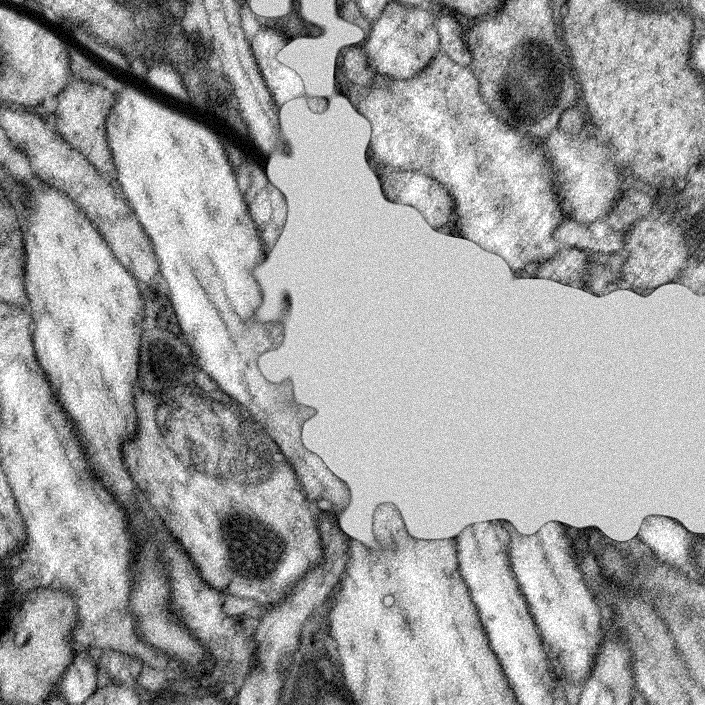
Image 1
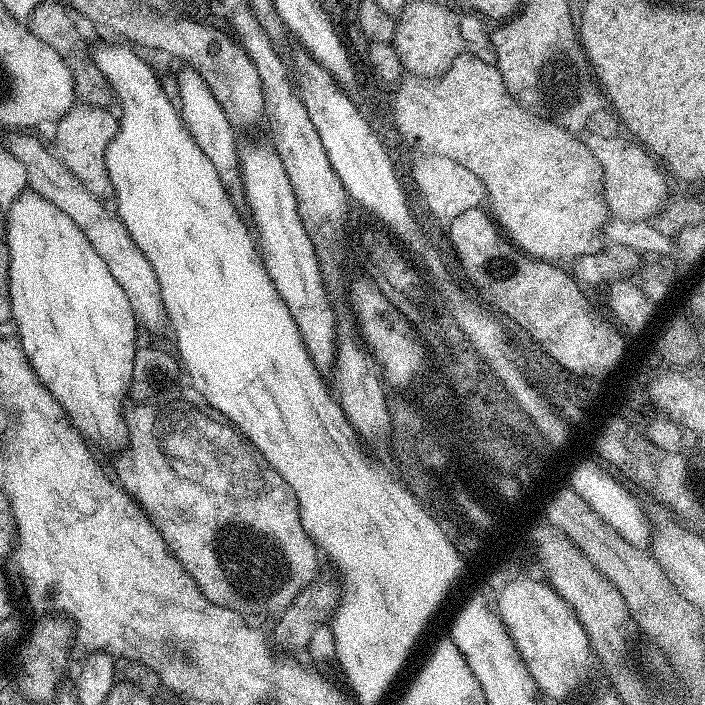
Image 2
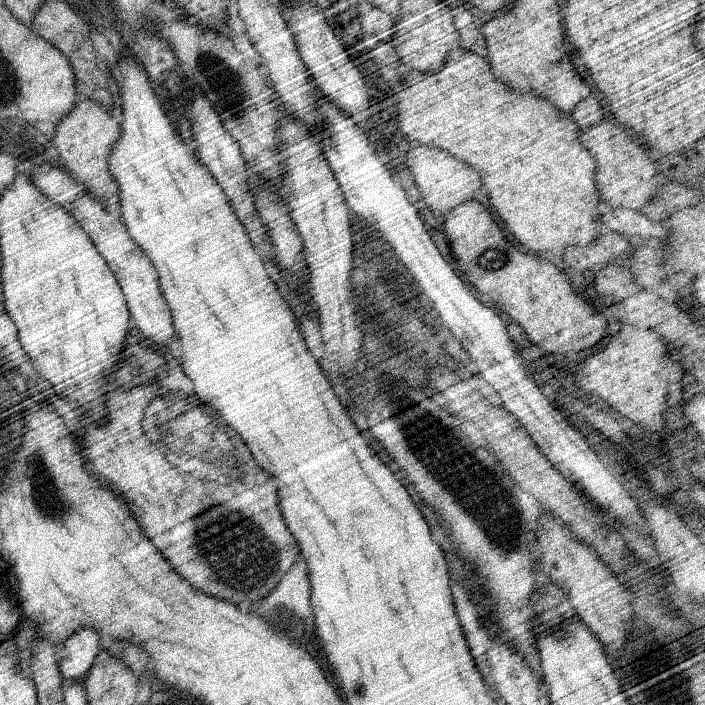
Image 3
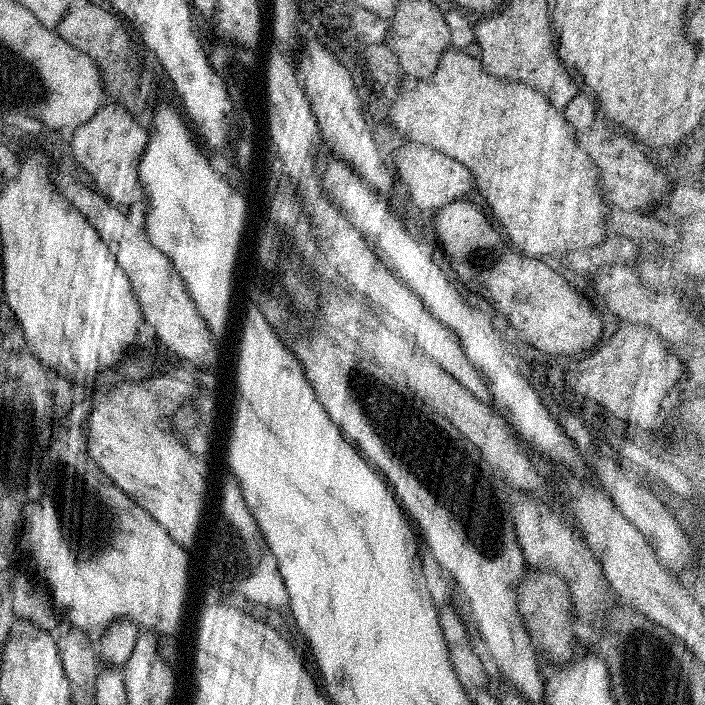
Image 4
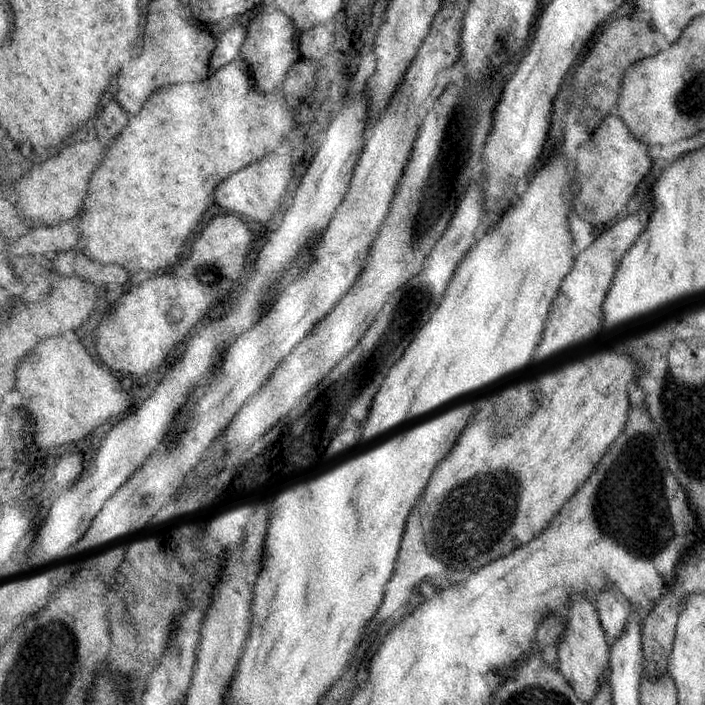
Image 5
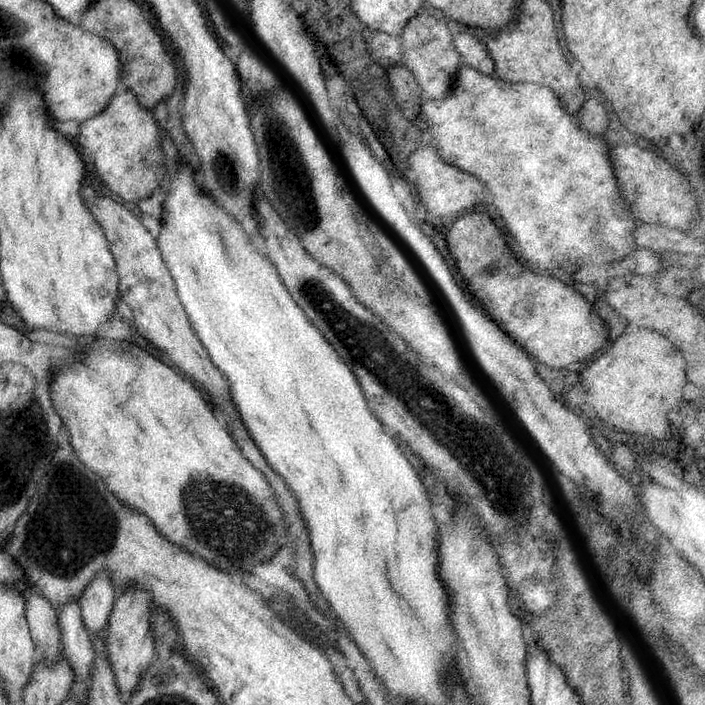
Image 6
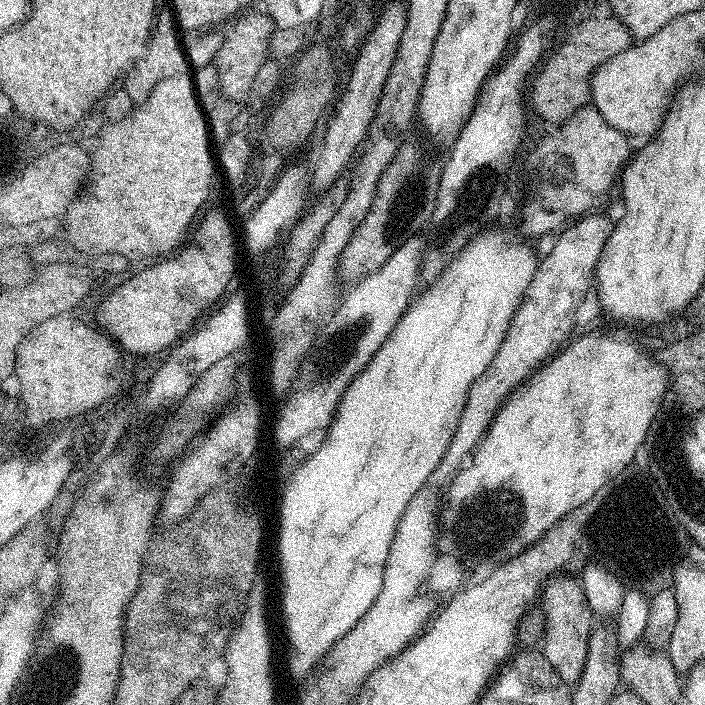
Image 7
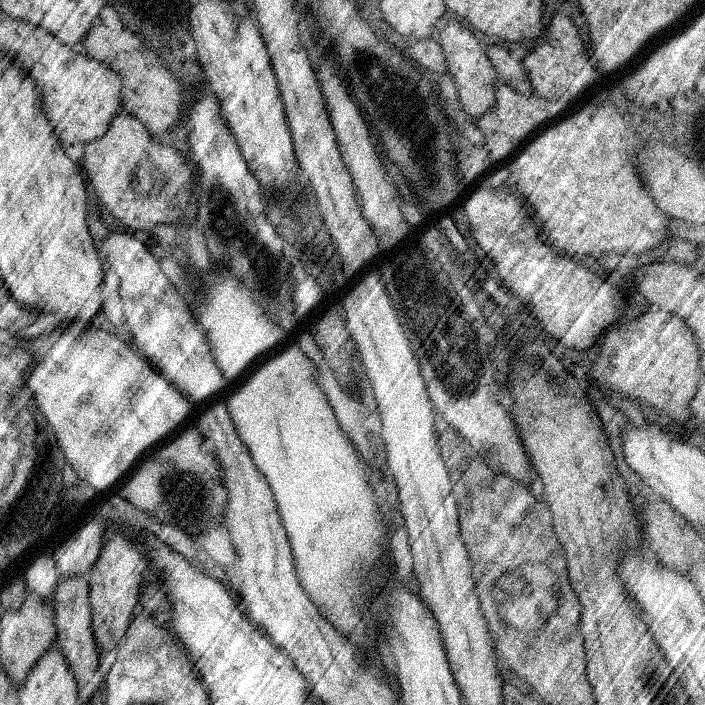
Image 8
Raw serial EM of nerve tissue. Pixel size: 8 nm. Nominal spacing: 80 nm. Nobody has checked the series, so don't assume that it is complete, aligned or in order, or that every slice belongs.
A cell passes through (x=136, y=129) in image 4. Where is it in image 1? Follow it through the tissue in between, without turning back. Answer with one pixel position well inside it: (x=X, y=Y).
(x=83, y=107)

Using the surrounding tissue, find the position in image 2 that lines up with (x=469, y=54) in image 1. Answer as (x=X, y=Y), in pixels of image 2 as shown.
(x=490, y=51)

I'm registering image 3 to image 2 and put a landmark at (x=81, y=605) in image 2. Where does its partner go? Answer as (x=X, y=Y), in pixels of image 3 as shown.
(x=68, y=594)

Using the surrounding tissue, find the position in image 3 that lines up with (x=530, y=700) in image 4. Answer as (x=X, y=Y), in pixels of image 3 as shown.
(x=540, y=701)

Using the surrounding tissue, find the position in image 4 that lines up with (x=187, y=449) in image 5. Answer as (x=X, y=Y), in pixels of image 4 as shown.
(x=512, y=426)

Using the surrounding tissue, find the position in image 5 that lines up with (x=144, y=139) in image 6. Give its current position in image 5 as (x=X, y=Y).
(x=583, y=166)

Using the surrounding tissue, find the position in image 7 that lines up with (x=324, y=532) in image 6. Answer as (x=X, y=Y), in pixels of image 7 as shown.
(x=375, y=546)

